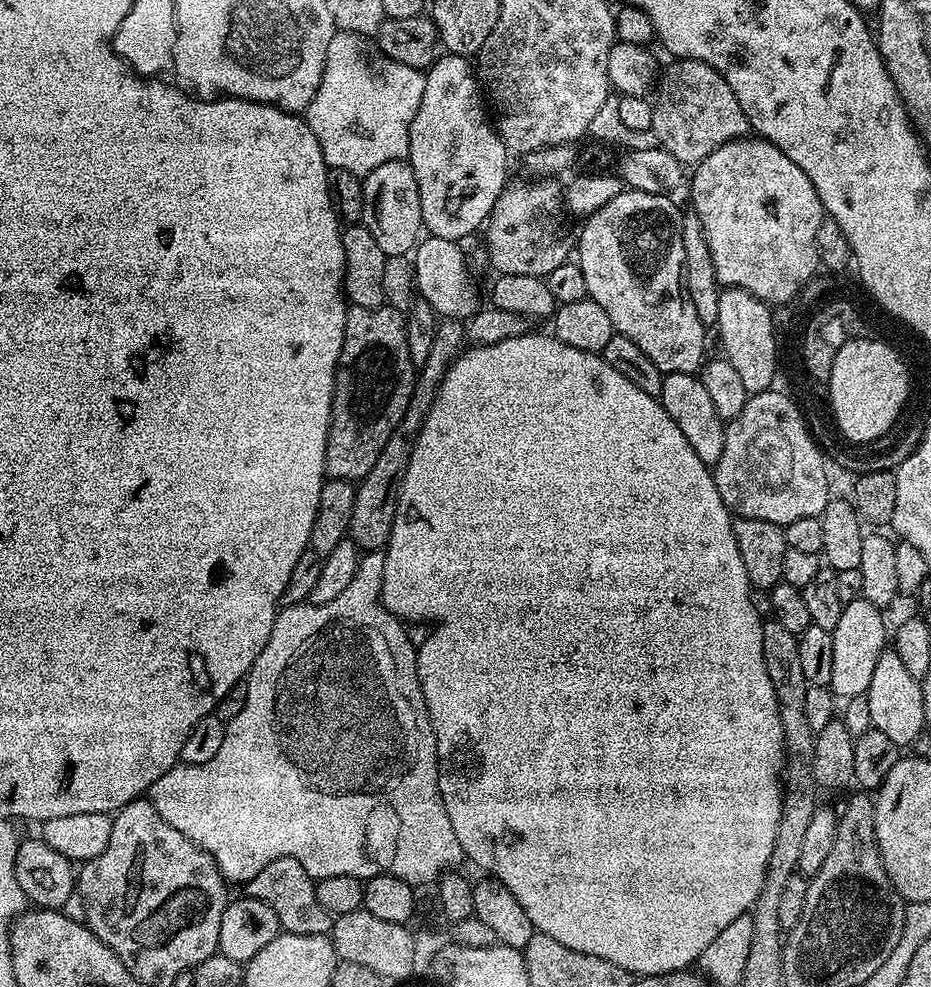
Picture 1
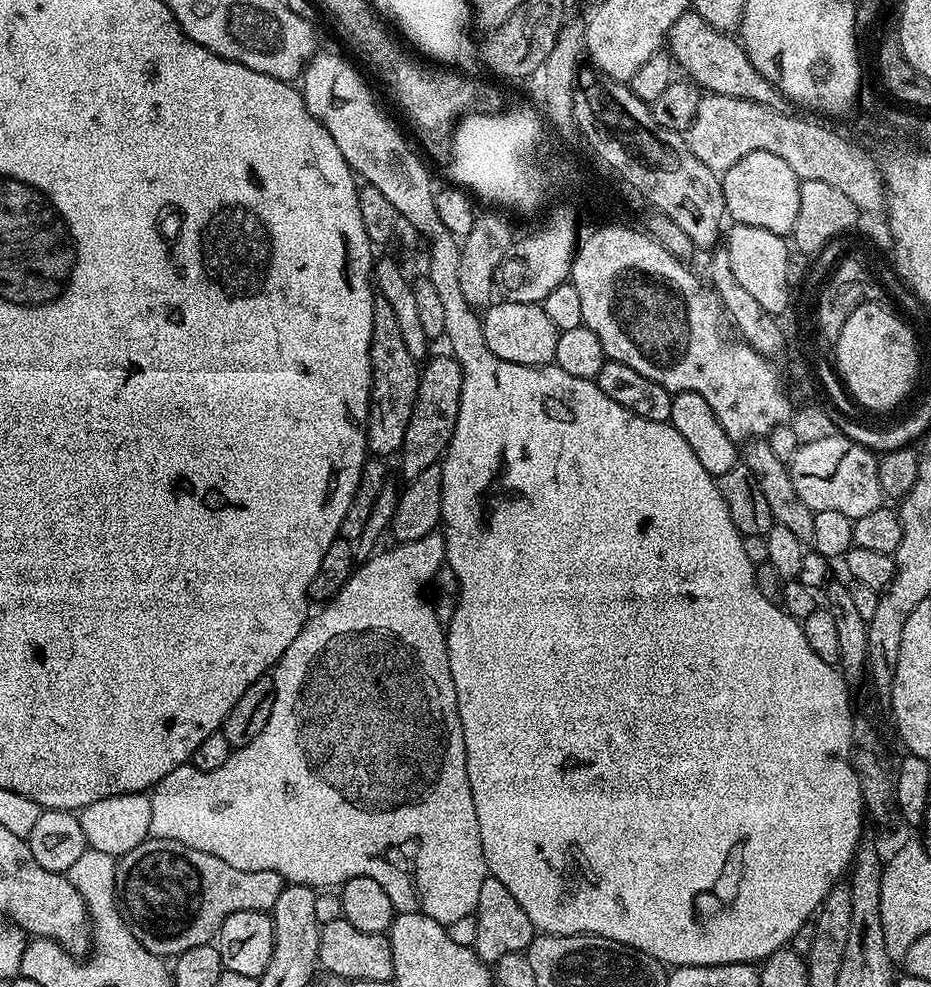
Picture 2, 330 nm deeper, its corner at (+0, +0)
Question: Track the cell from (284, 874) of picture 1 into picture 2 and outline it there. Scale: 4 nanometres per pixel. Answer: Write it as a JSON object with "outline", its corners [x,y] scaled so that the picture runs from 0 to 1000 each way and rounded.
{"outline":[[[160,849],[153,852],[148,857],[144,857],[144,861],[140,861],[134,867],[130,867],[125,871],[125,907],[131,910],[133,936],[157,963],[173,971],[188,971],[193,966],[204,963],[204,958],[217,958],[218,956],[229,955],[236,943],[238,934],[247,926],[252,924],[291,925],[294,914],[299,914],[299,906],[303,906],[306,895],[303,886],[299,886],[294,881],[255,881],[252,877],[247,877],[247,873],[238,873],[238,869],[234,869],[230,865],[221,865],[217,861],[208,861],[190,851]]]}

